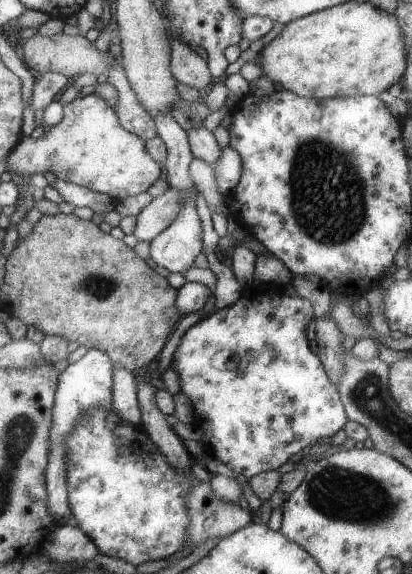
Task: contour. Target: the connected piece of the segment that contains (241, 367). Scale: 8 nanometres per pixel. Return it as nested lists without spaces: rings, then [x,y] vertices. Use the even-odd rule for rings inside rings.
[[[254,284],[245,286],[243,297],[235,305],[221,309],[221,311],[212,311],[206,315],[205,319],[187,328],[173,353],[173,369],[179,375],[181,391],[190,399],[196,418],[195,422],[198,428],[204,430],[205,433],[205,436],[200,440],[204,449],[228,466],[235,474],[239,473],[239,475],[244,475],[248,479],[263,471],[279,469],[293,455],[297,455],[299,451],[303,452],[305,448],[314,445],[315,441],[320,441],[323,437],[333,437],[350,420],[348,413],[345,411],[345,404],[341,399],[339,387],[329,379],[328,370],[325,369],[320,355],[313,353],[311,345],[309,345],[307,334],[310,329],[307,325],[312,318],[315,318],[313,316],[313,305],[307,299],[299,296],[296,291],[291,294],[284,291],[284,285]],[[225,349],[230,351],[229,364],[226,368],[219,369],[219,367],[213,365],[213,361]]]

